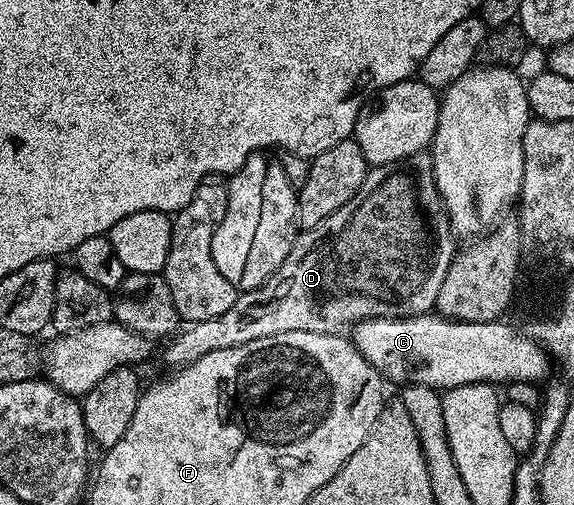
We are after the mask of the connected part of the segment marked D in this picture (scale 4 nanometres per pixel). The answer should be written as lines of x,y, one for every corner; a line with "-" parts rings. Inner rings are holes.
426,152
407,158
402,167
381,165
372,168
357,195
353,195
345,207
333,211
329,219
311,229
303,229
296,236
289,255
285,255
285,263
281,263
281,267
260,289
240,292
233,307
229,307
225,315
217,315
217,319
188,324
187,330
184,328
178,336
166,342
164,359
186,363
201,359
201,355
211,351
241,347
241,343
253,343
253,339
281,335
285,331
338,334
343,328
354,326
356,321
370,317
415,317
418,313
432,312
437,291
441,291
441,282
445,280
445,271
449,271
451,258
457,252
452,234
444,231
440,237
431,237
427,221
423,218
423,208
433,197
434,183
435,173

